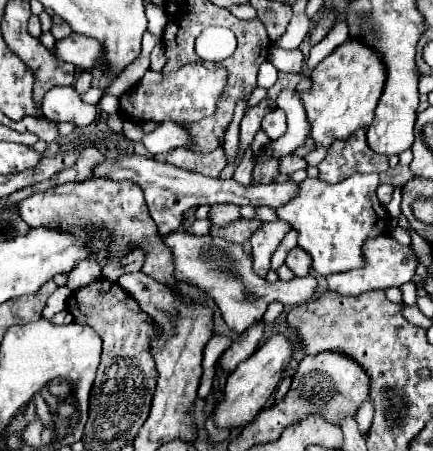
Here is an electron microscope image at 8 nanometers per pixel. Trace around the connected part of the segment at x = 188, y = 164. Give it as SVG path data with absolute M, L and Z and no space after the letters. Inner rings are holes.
M222 146L212 153L206 153L206 155L192 153L192 151L186 151L186 149L174 149L166 155L166 161L176 165L176 167L182 167L186 171L194 171L194 173L208 175L208 177L218 177L220 171L224 169L224 165L227 165Z

